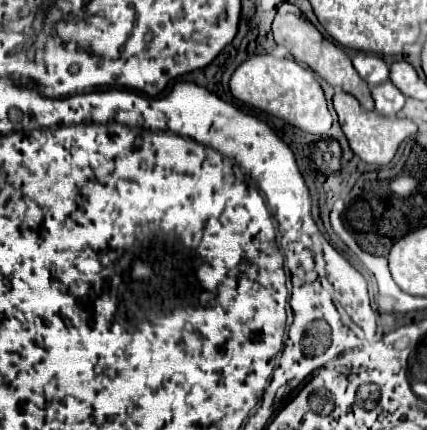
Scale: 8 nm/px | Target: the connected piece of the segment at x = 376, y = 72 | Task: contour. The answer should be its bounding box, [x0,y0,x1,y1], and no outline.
[352,53,388,87]

